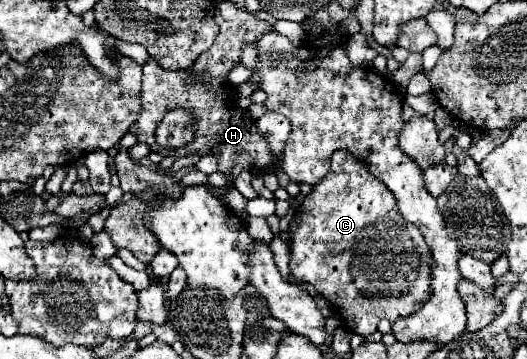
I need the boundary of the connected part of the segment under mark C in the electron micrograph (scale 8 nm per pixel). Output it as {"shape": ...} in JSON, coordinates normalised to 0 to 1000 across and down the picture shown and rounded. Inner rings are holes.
{"shape":[[[655,418],[628,435],[620,490],[594,518],[586,546],[579,546],[567,602],[571,618],[552,657],[552,763],[590,786],[632,852],[639,886],[662,925],[700,936],[715,925],[715,891],[734,886],[738,897],[753,897],[791,869],[814,836],[822,719],[799,641],[765,613],[750,546],[715,507],[677,440],[655,429]]]}

